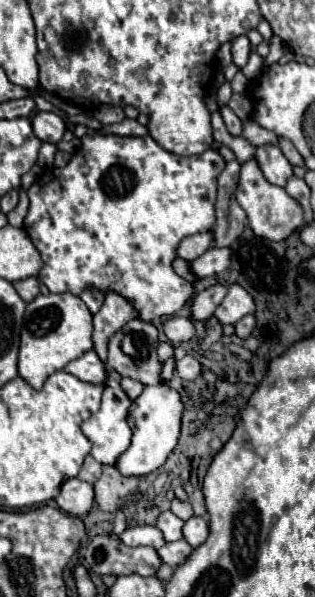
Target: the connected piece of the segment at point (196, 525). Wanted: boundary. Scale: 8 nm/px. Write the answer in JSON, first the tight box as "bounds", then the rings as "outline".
{"bounds":[182,517,208,547],"outline":[[[190,517],[188,521],[184,521],[184,527],[182,527],[182,533],[184,533],[184,539],[192,545],[192,547],[198,547],[206,541],[208,537],[208,523],[206,519],[202,517]]]}

